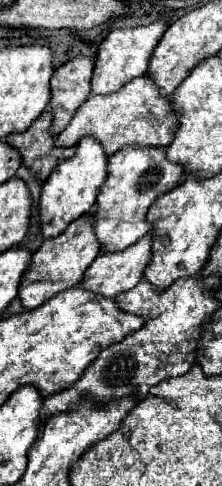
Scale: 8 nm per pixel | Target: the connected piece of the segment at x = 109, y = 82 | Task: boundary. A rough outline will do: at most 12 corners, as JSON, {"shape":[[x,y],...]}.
{"shape":[[167,26],[113,30],[99,46],[91,94],[143,76]]}

